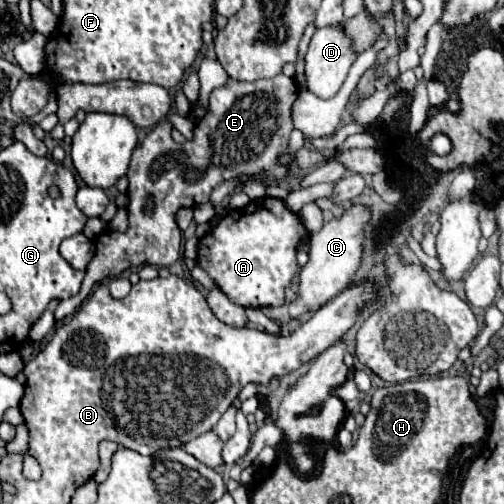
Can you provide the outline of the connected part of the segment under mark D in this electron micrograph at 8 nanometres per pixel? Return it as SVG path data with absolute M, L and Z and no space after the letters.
M335 25L335 27L321 27L315 31L311 43L309 43L309 51L305 55L305 75L307 75L307 89L311 93L315 93L317 97L321 99L329 99L333 97L347 73L349 73L349 67L353 65L353 61L357 59L357 51L353 51L353 41L351 37L343 31L343 25Z

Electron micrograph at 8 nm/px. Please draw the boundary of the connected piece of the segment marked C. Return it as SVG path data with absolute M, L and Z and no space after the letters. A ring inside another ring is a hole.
M351 205L341 217L327 221L319 233L311 235L309 263L299 273L299 295L297 301L285 303L281 307L265 307L261 309L269 319L277 323L289 323L291 319L301 317L307 311L317 311L321 305L339 295L353 279L353 275L361 267L361 257L365 251L365 227L371 221L371 209L365 205Z

